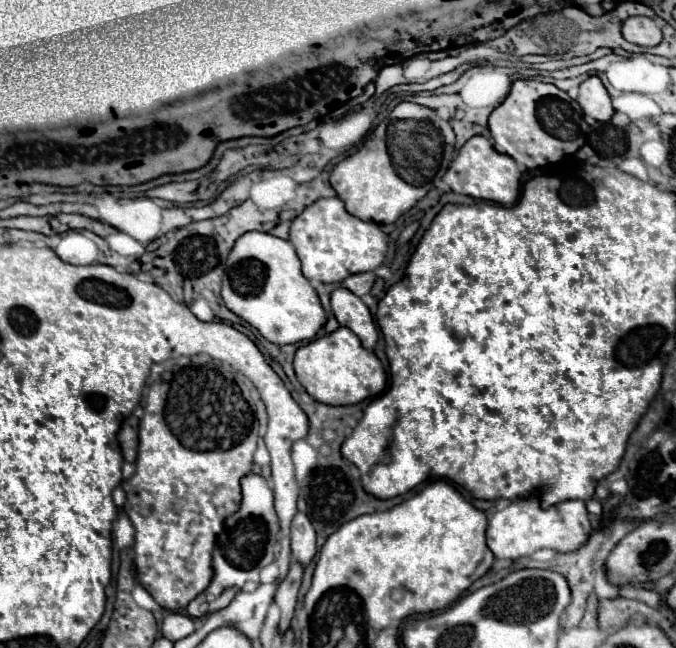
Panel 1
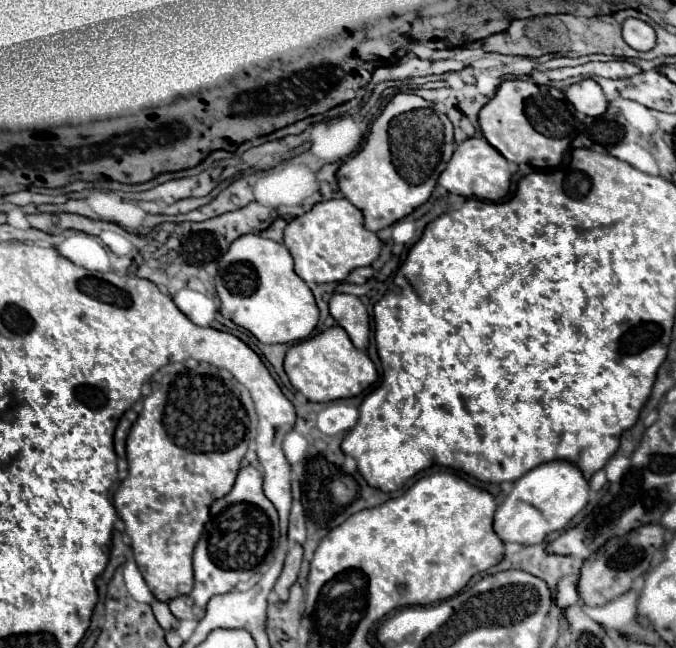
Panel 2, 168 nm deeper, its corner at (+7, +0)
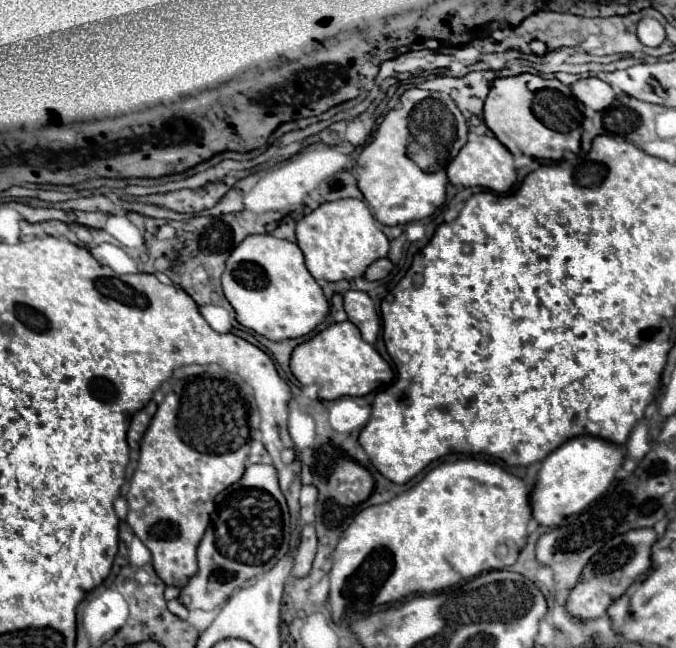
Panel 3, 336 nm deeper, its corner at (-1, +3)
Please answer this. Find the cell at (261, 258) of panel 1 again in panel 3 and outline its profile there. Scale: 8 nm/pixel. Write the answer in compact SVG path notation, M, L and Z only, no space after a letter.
M249 235L235 247L231 257L227 259L227 267L223 273L223 293L231 307L237 313L237 321L271 339L271 341L281 341L281 339L297 339L303 335L309 335L327 315L329 303L323 295L323 289L317 285L317 281L311 277L311 273L305 267L305 257L303 251L297 247L297 243L277 239L273 235Z

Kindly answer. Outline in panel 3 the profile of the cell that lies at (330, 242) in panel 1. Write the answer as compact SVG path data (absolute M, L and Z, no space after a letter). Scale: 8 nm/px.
M355 198L319 205L297 223L297 245L305 255L305 265L317 281L337 282L365 275L367 267L389 253L389 239L371 215L367 203Z

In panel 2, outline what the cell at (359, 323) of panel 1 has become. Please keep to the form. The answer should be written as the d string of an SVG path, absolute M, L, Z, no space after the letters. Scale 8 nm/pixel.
M333 294L329 300L329 312L349 334L355 348L365 350L369 344L369 316L361 300L353 294Z

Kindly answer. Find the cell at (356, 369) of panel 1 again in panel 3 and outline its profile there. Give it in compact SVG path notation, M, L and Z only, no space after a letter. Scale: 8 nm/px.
M333 323L291 353L291 373L301 385L319 385L319 399L339 399L345 395L363 397L393 383L395 373L377 349L363 341L361 331L351 323Z

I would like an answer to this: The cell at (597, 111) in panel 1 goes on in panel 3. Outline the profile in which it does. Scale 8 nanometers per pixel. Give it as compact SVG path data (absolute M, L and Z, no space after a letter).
M595 77L579 79L577 83L571 85L571 91L585 107L591 107L595 111L601 111L601 109L609 107L615 99L615 93L613 93L611 85L607 85L601 79L595 79Z

